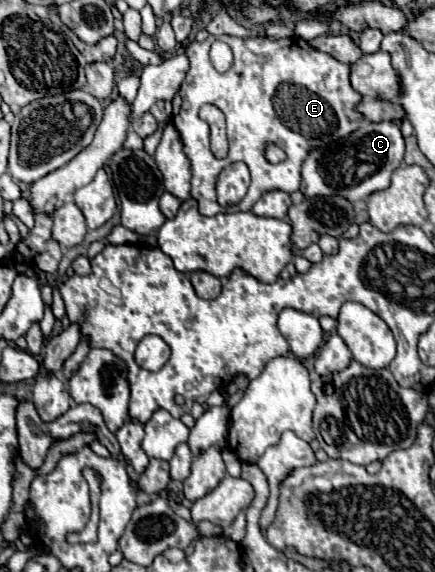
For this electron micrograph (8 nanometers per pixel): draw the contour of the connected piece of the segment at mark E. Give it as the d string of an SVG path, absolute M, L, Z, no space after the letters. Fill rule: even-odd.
M210 35L202 43L190 41L186 55L190 59L190 71L186 73L176 99L172 99L172 121L180 131L184 151L192 163L192 197L198 201L202 215L250 211L266 191L296 191L300 187L300 165L308 155L308 149L328 145L352 133L364 121L364 117L354 111L354 105L362 97L348 81L350 65L336 61L328 53L312 49L300 37L270 41L268 37L240 39L230 35ZM216 39L228 43L234 53L234 63L226 73L218 73L208 55L210 45ZM204 103L216 105L226 115L226 133L230 143L226 159L218 159L210 151L210 127L198 117L198 109ZM270 143L286 151L288 157L284 163L272 165L266 157L254 157L254 147L262 151ZM236 161L244 161L248 165L252 183L248 195L238 203L238 207L224 209L216 203L214 185L218 173Z

